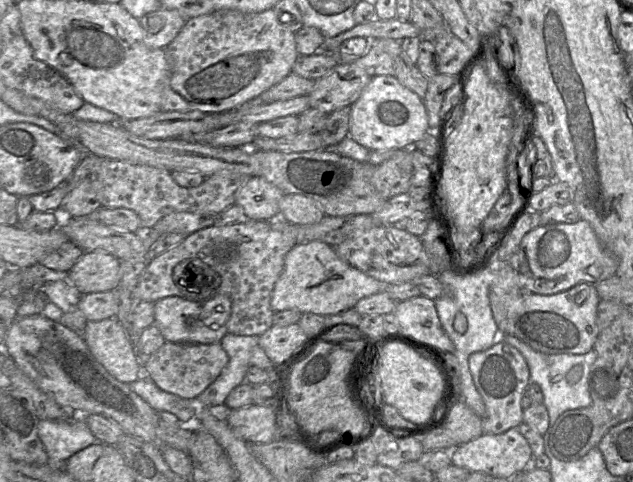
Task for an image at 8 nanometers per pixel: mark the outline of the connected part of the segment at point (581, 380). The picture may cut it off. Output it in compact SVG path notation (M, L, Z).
M501 335L499 340L505 340L524 357L530 372L530 382L538 384L543 393L543 404L549 414L549 425L552 426L565 411L585 408L592 404L588 376L590 368L597 358L594 349L585 354L544 354L533 350L513 335Z

